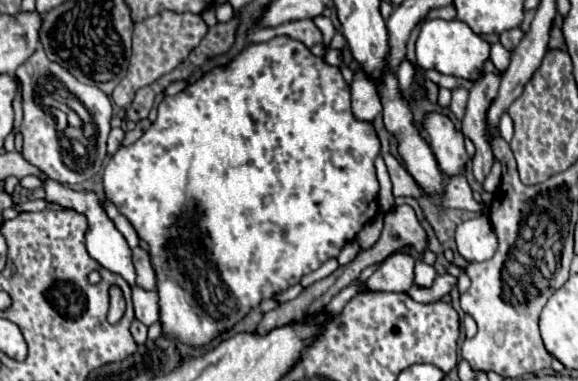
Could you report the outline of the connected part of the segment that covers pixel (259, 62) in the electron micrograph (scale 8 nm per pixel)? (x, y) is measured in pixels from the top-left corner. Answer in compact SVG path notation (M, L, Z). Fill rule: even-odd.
M278 36L262 44L250 44L242 54L238 54L232 60L230 66L216 68L214 72L204 74L198 82L190 84L184 92L176 96L166 96L158 104L158 118L154 120L150 130L146 130L138 142L130 146L122 146L104 168L106 198L114 202L116 208L130 220L138 236L150 244L152 268L156 272L156 282L158 282L156 288L160 296L160 322L164 328L164 336L180 340L190 346L202 346L210 342L214 336L218 336L220 332L232 328L238 320L246 316L246 312L250 312L252 306L258 306L260 300L272 298L276 292L298 284L304 274L314 272L328 258L336 258L342 246L354 240L354 236L362 230L362 226L380 212L378 180L374 172L374 158L378 154L380 154L380 142L372 124L356 122L356 118L352 116L350 88L346 86L340 70L336 66L334 68L328 66L322 58L316 58L302 42L296 42L288 36ZM218 212L224 212L224 222L220 220Z

